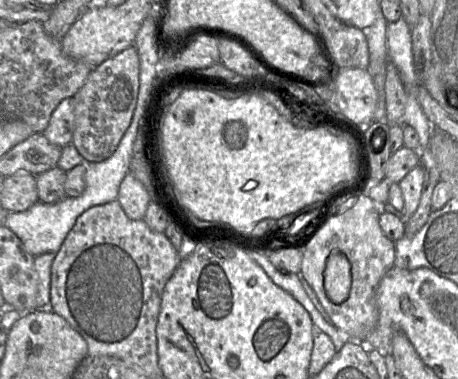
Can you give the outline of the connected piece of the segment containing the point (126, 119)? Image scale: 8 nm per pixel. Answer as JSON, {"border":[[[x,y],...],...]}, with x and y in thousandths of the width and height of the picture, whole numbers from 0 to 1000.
{"border":[[[279,124],[203,179],[181,227],[159,253],[164,332],[157,375],[192,430],[242,414],[286,327],[303,245],[306,166],[297,129]]]}

